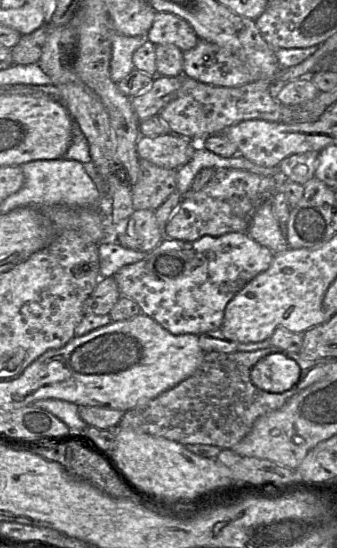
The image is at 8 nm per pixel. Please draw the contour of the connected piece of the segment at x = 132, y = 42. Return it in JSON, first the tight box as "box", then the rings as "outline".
{"box":[110,33,146,83],"outline":[[[116,33],[112,41],[110,77],[118,83],[134,68],[133,53],[146,41],[146,36],[126,36]]]}

